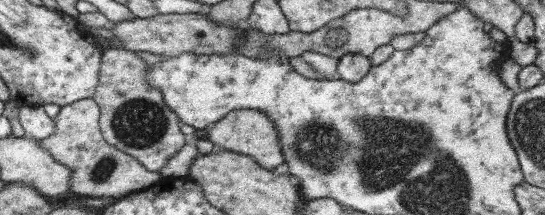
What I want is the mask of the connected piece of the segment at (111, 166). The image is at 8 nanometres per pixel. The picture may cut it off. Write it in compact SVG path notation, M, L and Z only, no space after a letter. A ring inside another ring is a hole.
M91 98L77 100L76 102L61 106L55 117L51 119L55 124L52 134L49 134L41 141L37 141L37 144L58 164L63 164L71 170L67 190L73 192L73 194L79 197L106 198L110 196L120 198L128 193L142 191L156 184L160 179L159 173L146 170L135 158L114 148L114 146L108 144L102 138L98 122L99 108Z

